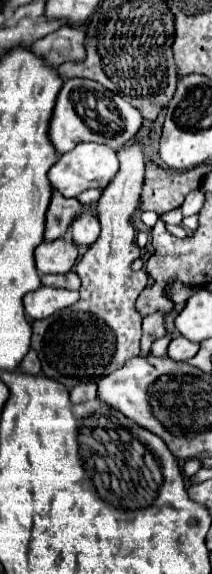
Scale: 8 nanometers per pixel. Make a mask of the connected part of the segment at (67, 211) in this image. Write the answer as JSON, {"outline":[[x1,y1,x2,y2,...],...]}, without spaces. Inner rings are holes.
{"outline":[[52,194,48,212,46,212,46,230,44,240,62,238,72,224,72,220,82,212,82,204,76,198,64,198,60,194]]}

